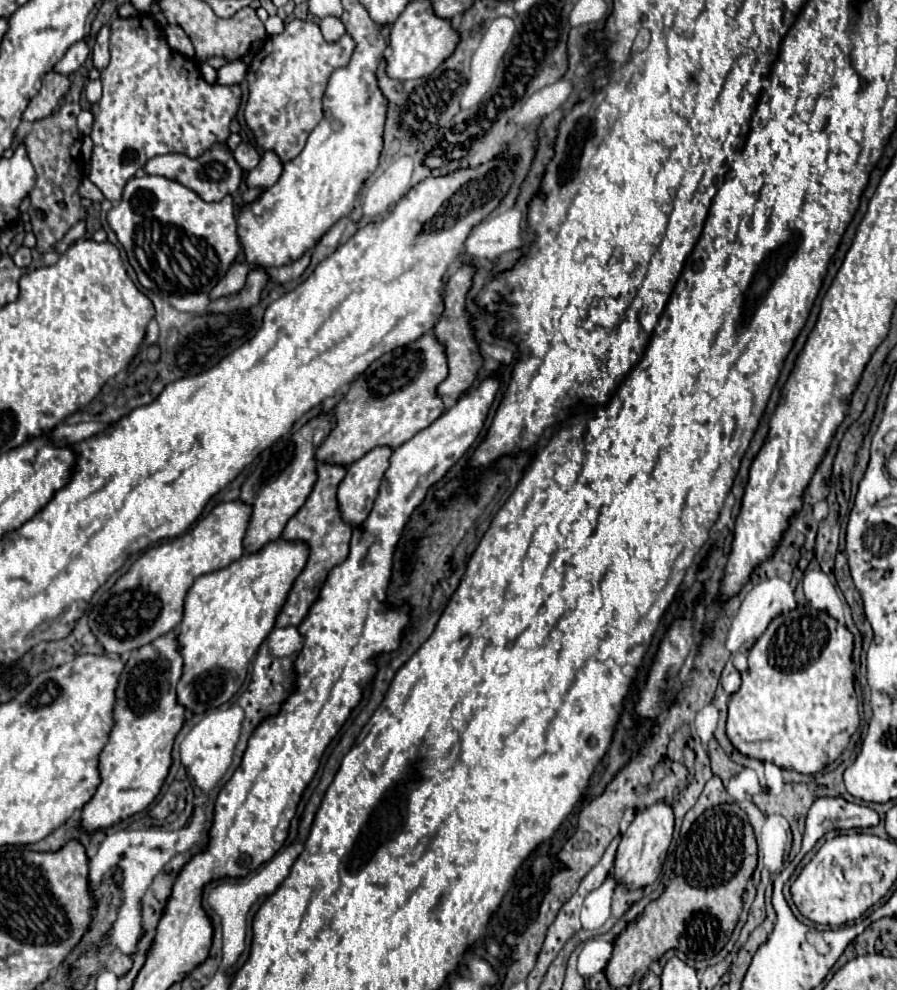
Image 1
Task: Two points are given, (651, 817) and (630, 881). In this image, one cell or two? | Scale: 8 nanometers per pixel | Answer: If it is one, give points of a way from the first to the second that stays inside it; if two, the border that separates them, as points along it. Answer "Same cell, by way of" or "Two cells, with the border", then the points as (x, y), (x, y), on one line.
Same cell, by way of (638, 842)

